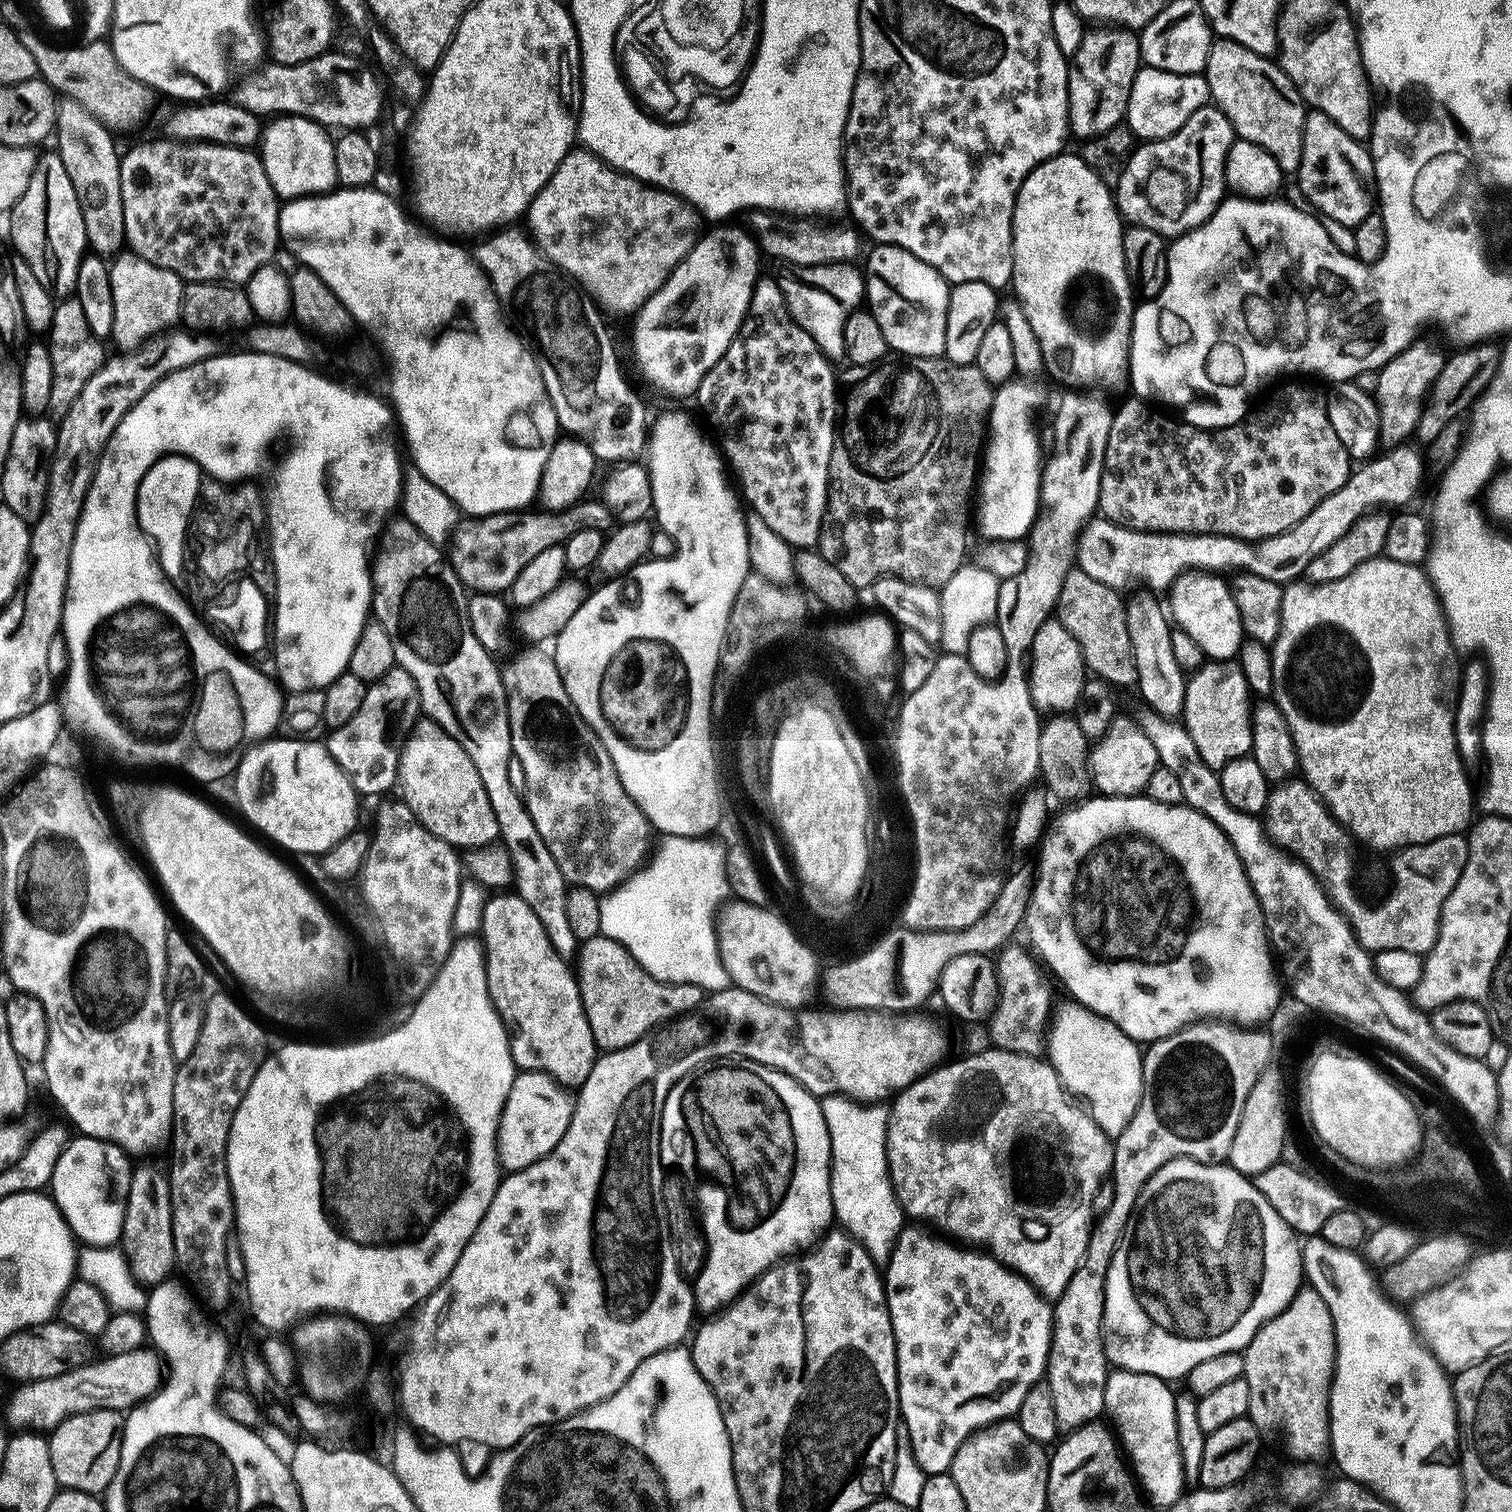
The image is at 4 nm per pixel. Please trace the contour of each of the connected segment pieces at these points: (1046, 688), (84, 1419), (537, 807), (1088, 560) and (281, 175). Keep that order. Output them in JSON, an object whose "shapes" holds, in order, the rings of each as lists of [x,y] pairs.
{"shapes":[[[[1050,618],[1034,634],[1032,651],[1030,653],[1030,675],[1028,689],[1032,695],[1032,703],[1037,709],[1048,709],[1048,712],[1067,713],[1080,703],[1080,695],[1084,689],[1086,669],[1084,655],[1070,630],[1062,624],[1059,618]]],[[[99,1408],[89,1412],[75,1412],[51,1429],[47,1437],[50,1466],[54,1466],[54,1478],[61,1489],[93,1494],[107,1493],[122,1454],[125,1419],[123,1411]]],[[[540,646],[532,648],[534,649],[514,661],[510,668],[505,667],[502,672],[504,689],[508,691],[508,721],[510,722],[510,734],[512,735],[512,754],[522,762],[522,770],[524,771],[523,791],[526,793],[528,813],[530,818],[534,818],[534,826],[538,826],[538,834],[542,834],[542,838],[548,843],[550,854],[554,854],[564,879],[568,881],[569,885],[588,888],[589,891],[597,894],[608,894],[613,889],[619,888],[649,859],[649,857],[647,858],[648,847],[652,844],[654,829],[644,816],[642,809],[634,802],[634,798],[630,798],[630,794],[626,794],[618,770],[614,766],[606,746],[602,746],[598,734],[594,734],[592,727],[578,714],[574,702],[570,702],[570,694],[566,694],[566,686],[562,682],[560,671],[556,669],[555,655],[551,651],[543,652],[540,649],[543,647]]],[[[1396,446],[1385,456],[1369,459],[1361,463],[1348,477],[1337,492],[1326,497],[1321,504],[1314,506],[1302,522],[1290,530],[1265,540],[1249,542],[1236,540],[1232,536],[1206,536],[1203,534],[1165,534],[1146,532],[1129,528],[1123,524],[1113,524],[1103,518],[1088,521],[1076,543],[1076,564],[1090,578],[1098,578],[1106,586],[1117,590],[1124,588],[1149,588],[1149,593],[1167,593],[1185,573],[1195,570],[1200,574],[1247,574],[1266,578],[1270,582],[1284,586],[1304,576],[1306,566],[1318,554],[1322,554],[1354,522],[1358,522],[1382,505],[1393,504],[1400,510],[1416,496],[1420,483],[1424,480],[1424,460],[1416,448]]],[[[280,114],[269,119],[262,128],[258,155],[277,197],[314,196],[337,187],[333,137],[323,124],[315,124],[304,116]]]]}

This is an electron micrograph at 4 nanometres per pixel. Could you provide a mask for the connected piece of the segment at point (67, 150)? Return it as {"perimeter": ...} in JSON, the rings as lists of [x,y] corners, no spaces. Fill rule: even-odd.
{"perimeter":[[[69,98],[56,101],[56,126],[54,129],[55,151],[62,158],[62,166],[66,166],[66,175],[74,185],[74,194],[78,194],[78,206],[82,210],[82,226],[86,226],[88,248],[95,255],[105,258],[113,257],[121,251],[124,239],[124,211],[122,210],[122,182],[120,181],[121,153],[116,153],[116,144],[108,134],[109,129],[82,102]]]}

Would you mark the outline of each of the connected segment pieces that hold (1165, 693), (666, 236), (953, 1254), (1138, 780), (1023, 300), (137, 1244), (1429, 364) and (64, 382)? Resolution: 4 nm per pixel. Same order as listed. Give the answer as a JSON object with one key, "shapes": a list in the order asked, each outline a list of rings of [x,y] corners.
{"shapes":[[[[1148,598],[1152,600],[1128,600],[1126,611],[1128,614],[1128,629],[1130,630],[1130,642],[1132,643],[1132,658],[1136,661],[1136,679],[1138,689],[1144,695],[1144,700],[1149,704],[1151,711],[1155,715],[1163,718],[1176,718],[1184,710],[1184,686],[1186,683],[1186,673],[1183,668],[1174,662],[1174,650],[1172,649],[1172,633],[1170,629],[1170,620],[1160,609],[1159,599]]],[[[573,147],[562,158],[558,170],[542,186],[526,213],[527,231],[544,257],[559,271],[581,285],[592,285],[594,296],[605,309],[635,313],[665,282],[686,258],[701,235],[702,217],[687,201],[672,192],[645,184],[635,177],[616,171],[600,157],[583,147]]],[[[905,1226],[893,1246],[892,1253],[882,1272],[884,1281],[884,1297],[888,1299],[888,1313],[892,1319],[892,1329],[896,1339],[896,1389],[900,1399],[902,1428],[908,1441],[912,1444],[912,1454],[918,1466],[926,1474],[944,1474],[951,1469],[952,1459],[960,1447],[982,1428],[998,1424],[1001,1420],[1015,1417],[1022,1406],[1022,1400],[1045,1379],[1048,1370],[1048,1355],[1052,1349],[1052,1322],[1054,1308],[1026,1277],[1012,1271],[1000,1263],[995,1256],[984,1250],[960,1249],[958,1245],[927,1232],[924,1228]]],[[[1117,714],[1106,734],[1091,745],[1086,757],[1091,783],[1097,793],[1106,796],[1139,796],[1144,792],[1150,774],[1158,767],[1160,759],[1154,750],[1154,742],[1135,719]]],[[[1061,154],[1052,156],[1046,162],[1042,162],[1022,182],[1022,186],[1016,195],[1016,205],[1012,215],[1012,283],[1011,287],[1016,288],[1015,299],[1026,310],[1026,318],[1030,318],[1030,326],[1034,326],[1034,334],[1038,334],[1038,342],[1042,346],[1045,365],[1057,368],[1065,372],[1072,380],[1100,380],[1103,376],[1112,376],[1115,372],[1123,373],[1128,366],[1128,349],[1132,347],[1132,313],[1134,311],[1134,285],[1128,278],[1126,262],[1122,254],[1122,238],[1124,228],[1122,217],[1117,209],[1113,189],[1108,188],[1086,166],[1083,155],[1068,156]]],[[[152,1164],[133,1167],[124,1211],[124,1229],[120,1231],[119,1243],[128,1259],[128,1265],[141,1284],[155,1286],[173,1275],[177,1262],[172,1233],[172,1199],[163,1167],[155,1168]]],[[[1417,338],[1397,354],[1397,356],[1390,361],[1389,364],[1384,365],[1383,368],[1379,369],[1380,377],[1378,378],[1378,388],[1374,395],[1377,408],[1380,409],[1380,430],[1383,439],[1389,440],[1389,445],[1396,446],[1409,435],[1410,437],[1415,433],[1420,416],[1424,412],[1424,405],[1427,401],[1428,395],[1432,385],[1438,378],[1441,370],[1443,370],[1446,356],[1445,353],[1440,353],[1434,345],[1428,340],[1423,338]]],[[[74,298],[59,301],[52,315],[52,325],[46,331],[46,343],[50,350],[50,362],[54,362],[54,383],[50,386],[48,412],[53,417],[62,418],[70,410],[72,403],[82,394],[82,386],[94,378],[106,359],[105,345],[90,330],[82,302]]]]}

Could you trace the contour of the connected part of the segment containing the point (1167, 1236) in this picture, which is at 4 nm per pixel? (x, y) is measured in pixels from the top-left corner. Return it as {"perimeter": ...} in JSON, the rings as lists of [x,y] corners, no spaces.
{"perimeter":[[[1181,1158],[1179,1160],[1171,1160],[1168,1164],[1163,1164],[1152,1177],[1144,1183],[1144,1189],[1140,1191],[1140,1197],[1136,1200],[1136,1208],[1132,1212],[1128,1224],[1124,1228],[1124,1237],[1120,1239],[1120,1244],[1116,1248],[1114,1258],[1110,1262],[1110,1270],[1108,1277],[1104,1280],[1104,1354],[1108,1359],[1109,1365],[1119,1366],[1121,1369],[1130,1372],[1141,1372],[1150,1376],[1156,1376],[1160,1380],[1175,1382],[1176,1379],[1187,1377],[1190,1370],[1194,1370],[1194,1366],[1198,1366],[1198,1362],[1206,1362],[1206,1358],[1214,1358],[1214,1354],[1226,1354],[1227,1352],[1240,1352],[1248,1347],[1248,1343],[1254,1338],[1254,1334],[1258,1334],[1258,1330],[1267,1320],[1273,1320],[1277,1314],[1296,1296],[1302,1287],[1302,1244],[1298,1239],[1297,1233],[1288,1227],[1288,1223],[1278,1214],[1278,1210],[1274,1210],[1274,1206],[1270,1206],[1270,1202],[1266,1202],[1266,1198],[1258,1189],[1255,1183],[1249,1177],[1242,1175],[1238,1170],[1234,1170],[1227,1163],[1218,1164],[1200,1164],[1196,1160]]]}

